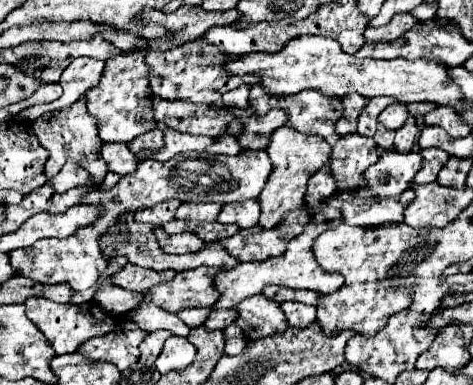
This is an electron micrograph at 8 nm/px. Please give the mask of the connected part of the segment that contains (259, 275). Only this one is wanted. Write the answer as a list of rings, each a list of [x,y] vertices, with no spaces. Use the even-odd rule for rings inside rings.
[[[327,207],[311,217],[311,221],[305,225],[303,233],[289,243],[287,253],[283,253],[279,257],[269,257],[267,261],[239,263],[235,269],[219,273],[215,277],[215,287],[219,289],[221,297],[215,303],[215,309],[231,309],[231,307],[239,305],[239,301],[243,301],[243,297],[251,297],[255,293],[261,293],[263,287],[267,287],[267,285],[281,285],[281,287],[289,287],[289,289],[311,289],[321,295],[339,291],[343,285],[343,277],[339,273],[329,273],[323,267],[319,267],[311,245],[313,245],[315,237],[319,237],[319,233],[325,233],[327,229],[331,229],[333,225],[341,223],[341,221],[343,221],[341,211],[335,207]]]

